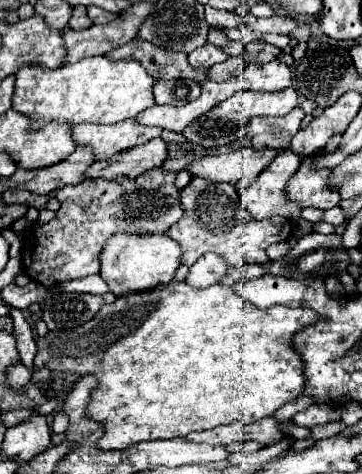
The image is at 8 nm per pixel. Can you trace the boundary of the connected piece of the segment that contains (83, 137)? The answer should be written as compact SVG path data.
M125 119L115 125L95 125L95 123L79 123L73 127L73 139L77 145L95 147L95 159L107 159L113 153L125 151L127 147L135 147L149 139L161 135L161 127L147 127L135 123L135 119Z

